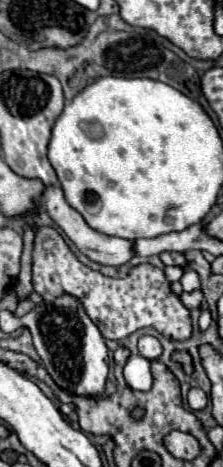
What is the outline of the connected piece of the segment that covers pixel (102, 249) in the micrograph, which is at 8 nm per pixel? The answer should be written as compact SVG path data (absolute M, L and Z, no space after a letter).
M47 186L41 202L47 206L47 212L49 216L57 222L57 226L61 226L61 230L67 234L67 238L79 248L79 252L83 252L89 260L93 262L99 262L99 264L107 264L107 266L121 266L121 264L127 264L135 252L133 252L133 242L131 240L125 240L125 238L115 238L115 236L107 236L107 234L101 234L97 230L93 230L85 220L83 216L71 208L63 196L63 190L61 188L53 188L53 186Z

